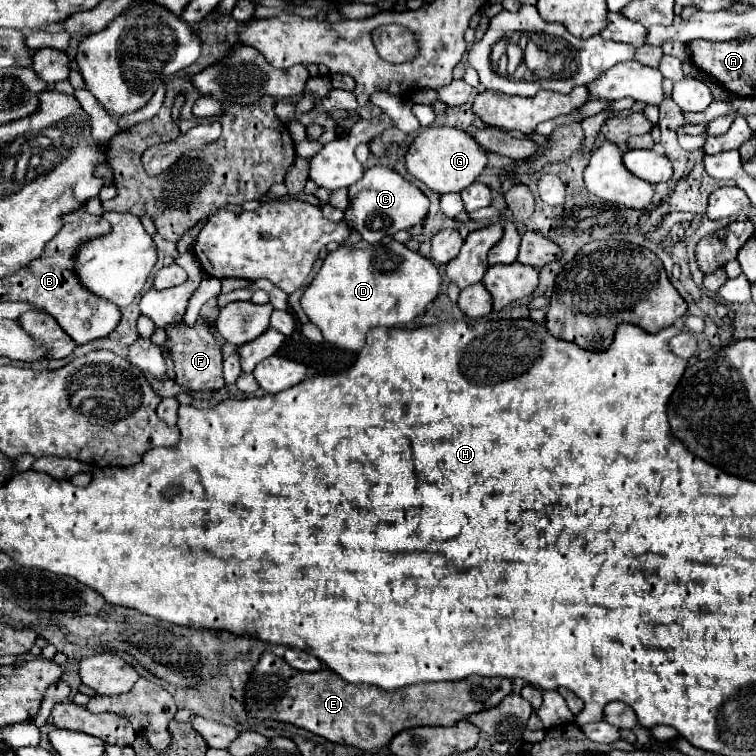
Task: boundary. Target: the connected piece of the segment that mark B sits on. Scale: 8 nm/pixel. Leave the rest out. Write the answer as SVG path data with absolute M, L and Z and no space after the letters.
M87 211L79 213L69 213L63 217L63 229L45 245L43 253L39 259L35 259L31 265L27 265L21 273L25 273L27 287L19 287L17 281L13 281L13 291L3 295L1 299L5 301L27 301L33 303L41 309L45 309L49 315L57 319L61 329L77 341L77 345L85 345L93 339L107 337L119 323L121 311L117 305L111 305L109 301L103 301L101 297L95 297L83 289L83 285L77 285L77 277L73 273L73 257L75 249L91 239L107 233L109 221L99 215L91 215Z

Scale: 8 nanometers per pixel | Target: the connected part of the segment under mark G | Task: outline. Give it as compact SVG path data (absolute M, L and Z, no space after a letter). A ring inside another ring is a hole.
M423 127L405 153L405 167L409 175L423 181L431 191L437 193L459 193L475 181L475 177L485 169L487 153L479 143L465 131L453 127Z

